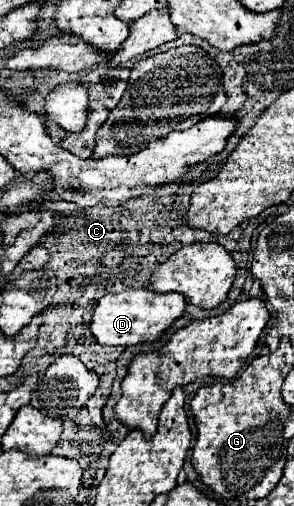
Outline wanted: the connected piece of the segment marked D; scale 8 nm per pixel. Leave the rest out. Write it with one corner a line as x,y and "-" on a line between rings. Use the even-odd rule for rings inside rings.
126,289
122,293
104,295
92,315
90,331
100,345
130,347
136,343
156,341
184,311
186,299
178,293
156,293
150,289

